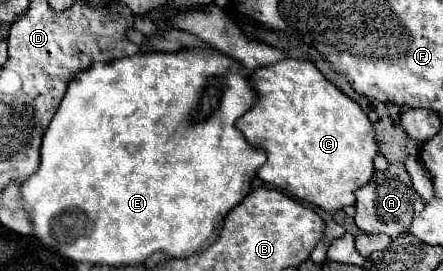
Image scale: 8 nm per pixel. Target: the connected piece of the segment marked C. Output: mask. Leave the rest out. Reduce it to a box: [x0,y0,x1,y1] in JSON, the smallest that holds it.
[236,58,378,210]

